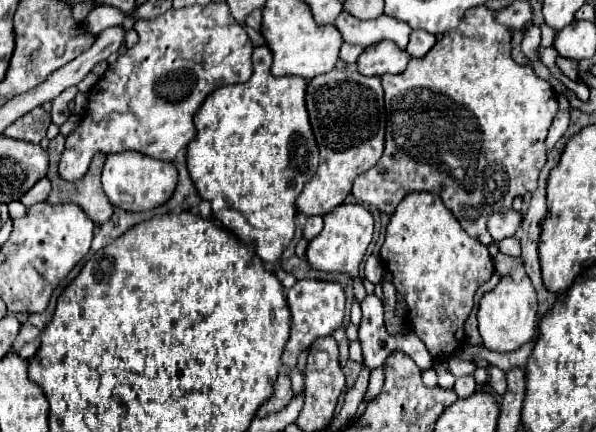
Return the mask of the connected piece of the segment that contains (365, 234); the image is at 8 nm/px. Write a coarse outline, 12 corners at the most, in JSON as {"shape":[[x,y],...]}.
{"shape":[[340,205],[324,215],[324,229],[308,245],[318,271],[359,277],[374,219],[362,205]]}

